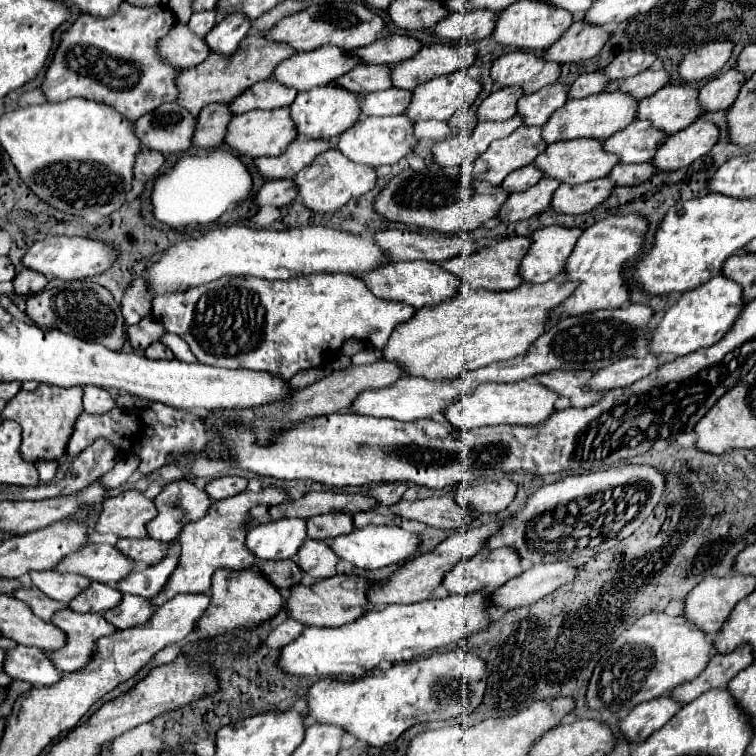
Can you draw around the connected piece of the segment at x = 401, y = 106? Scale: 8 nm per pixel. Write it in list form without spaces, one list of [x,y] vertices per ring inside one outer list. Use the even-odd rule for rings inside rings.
[[[389,88],[383,92],[371,92],[363,96],[361,108],[367,116],[395,116],[409,108],[413,92],[401,88]]]

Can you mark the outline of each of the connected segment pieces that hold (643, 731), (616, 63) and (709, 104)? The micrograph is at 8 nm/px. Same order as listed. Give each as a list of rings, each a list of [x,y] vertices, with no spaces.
[[[671,694],[653,698],[649,702],[641,702],[639,706],[633,708],[633,712],[629,716],[625,716],[619,722],[623,740],[627,740],[631,744],[639,744],[639,742],[647,740],[655,730],[663,728],[667,724],[667,720],[671,720],[681,710],[681,706],[683,704],[673,700]]]
[[[627,50],[627,52],[619,54],[619,56],[605,68],[605,72],[609,74],[611,80],[629,78],[629,76],[635,76],[635,74],[651,68],[655,60],[657,60],[657,56],[655,56],[653,52]]]
[[[735,68],[727,70],[725,74],[715,76],[711,82],[707,82],[701,88],[699,102],[709,112],[713,112],[713,110],[727,110],[735,102],[737,94],[739,94],[741,86],[747,82],[747,78],[749,76],[745,72],[741,72],[741,70],[735,70]]]

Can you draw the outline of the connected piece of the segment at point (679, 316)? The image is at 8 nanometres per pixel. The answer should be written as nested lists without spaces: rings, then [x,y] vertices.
[[[715,276],[709,282],[683,292],[683,296],[665,308],[665,314],[657,328],[651,332],[649,338],[649,350],[657,356],[671,354],[671,356],[685,356],[691,352],[697,352],[701,348],[709,348],[717,344],[733,326],[737,320],[737,314],[741,312],[741,286],[733,284],[725,276]]]

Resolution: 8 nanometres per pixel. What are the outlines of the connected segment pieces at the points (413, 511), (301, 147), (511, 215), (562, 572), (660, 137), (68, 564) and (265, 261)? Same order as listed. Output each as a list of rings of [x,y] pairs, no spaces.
[[[451,496],[427,498],[427,500],[399,500],[389,510],[407,520],[419,520],[433,528],[467,528],[471,524],[471,510],[457,506]]]
[[[299,136],[285,154],[281,154],[277,158],[257,158],[255,164],[267,180],[293,178],[307,164],[311,164],[315,160],[315,156],[319,156],[321,152],[325,152],[329,148],[331,148],[331,142],[327,142],[327,140],[313,140],[313,138]]]
[[[543,178],[537,186],[511,194],[509,202],[505,202],[505,206],[501,208],[499,218],[503,222],[519,222],[549,210],[553,194],[559,186],[561,182],[557,178]]]
[[[561,562],[537,564],[527,572],[523,572],[521,576],[503,584],[497,592],[493,592],[491,594],[493,608],[513,610],[521,606],[531,606],[533,602],[557,590],[561,584],[571,582],[577,572],[579,568],[573,568]]]
[[[635,120],[625,130],[605,140],[605,150],[621,156],[621,164],[651,162],[657,148],[669,138],[667,132],[655,128],[649,120]]]
[[[89,544],[67,554],[53,570],[81,574],[89,580],[115,584],[131,572],[133,564],[111,544]]]
[[[221,226],[211,232],[207,232],[201,238],[191,238],[183,242],[175,242],[163,254],[147,266],[147,290],[151,298],[169,294],[169,292],[185,292],[193,286],[201,286],[207,282],[213,282],[221,276],[255,276],[265,280],[285,280],[285,278],[297,278],[301,274],[313,274],[313,272],[345,272],[353,274],[357,270],[371,270],[377,266],[387,264],[385,252],[373,244],[369,238],[345,234],[341,230],[333,230],[327,226],[305,226],[305,228],[291,228],[291,230],[265,230],[265,228],[251,228],[251,226]]]

